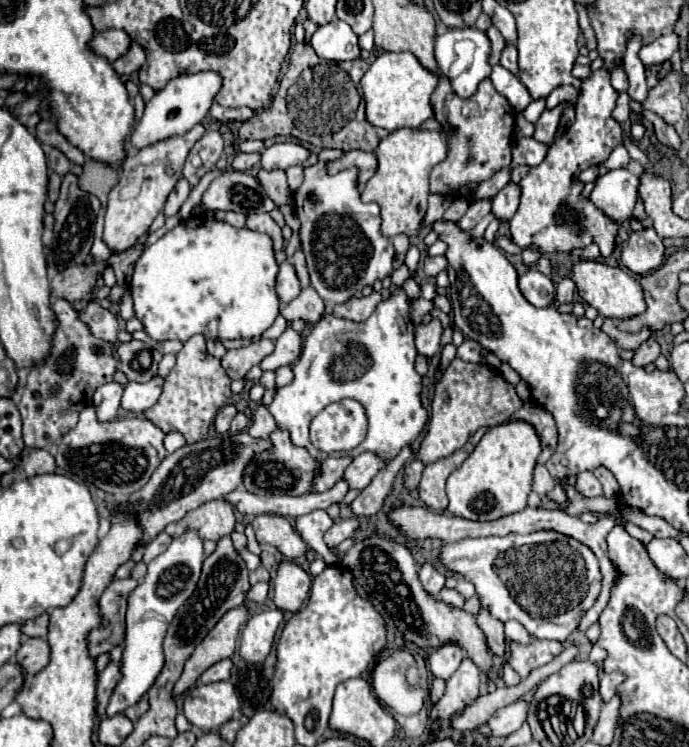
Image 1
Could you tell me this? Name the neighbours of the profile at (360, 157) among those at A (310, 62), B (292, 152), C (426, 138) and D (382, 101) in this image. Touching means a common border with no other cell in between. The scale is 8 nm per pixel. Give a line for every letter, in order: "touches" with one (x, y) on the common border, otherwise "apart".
A: touches (360, 148)
B: apart
C: touches (375, 170)
D: apart

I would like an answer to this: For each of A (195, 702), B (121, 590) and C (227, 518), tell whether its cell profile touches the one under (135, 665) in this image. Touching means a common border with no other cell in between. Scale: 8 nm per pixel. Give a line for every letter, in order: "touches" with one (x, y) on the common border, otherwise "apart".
A: apart
B: touches (125, 614)
C: touches (190, 529)

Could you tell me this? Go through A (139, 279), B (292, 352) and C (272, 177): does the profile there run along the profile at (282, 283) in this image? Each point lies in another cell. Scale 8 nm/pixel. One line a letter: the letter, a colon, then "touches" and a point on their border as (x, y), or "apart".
A: touches (275, 285)
B: apart
C: apart

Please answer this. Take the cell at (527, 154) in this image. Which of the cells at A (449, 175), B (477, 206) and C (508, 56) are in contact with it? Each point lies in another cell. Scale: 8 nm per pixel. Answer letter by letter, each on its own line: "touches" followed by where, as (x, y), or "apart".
A: touches (510, 147)
B: apart
C: apart

